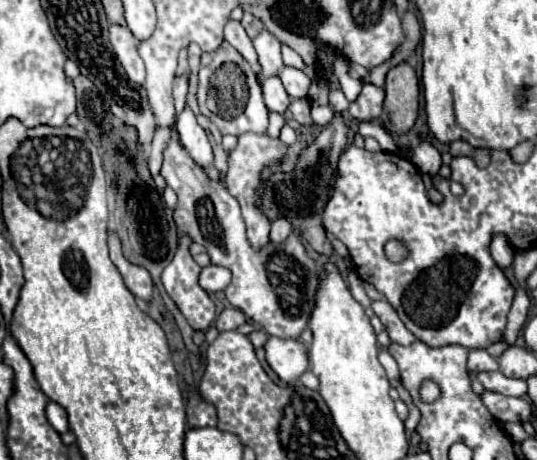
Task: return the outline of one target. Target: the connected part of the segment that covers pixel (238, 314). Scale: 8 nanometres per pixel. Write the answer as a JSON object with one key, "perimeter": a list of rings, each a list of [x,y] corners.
{"perimeter":[[[227,306],[227,308],[217,316],[215,326],[217,326],[219,332],[225,332],[225,330],[235,330],[235,328],[239,328],[239,326],[245,324],[245,322],[247,322],[247,320],[245,320],[245,314],[243,314],[241,310]]]}

